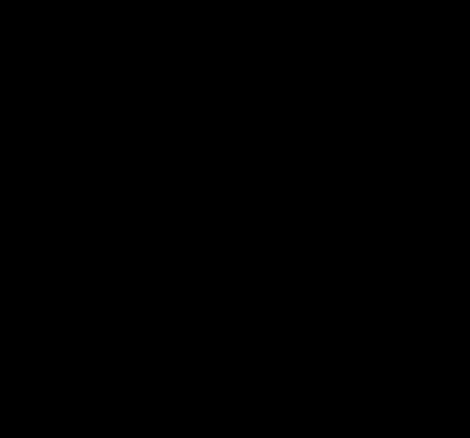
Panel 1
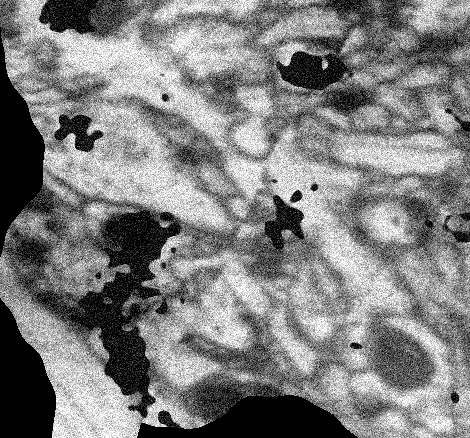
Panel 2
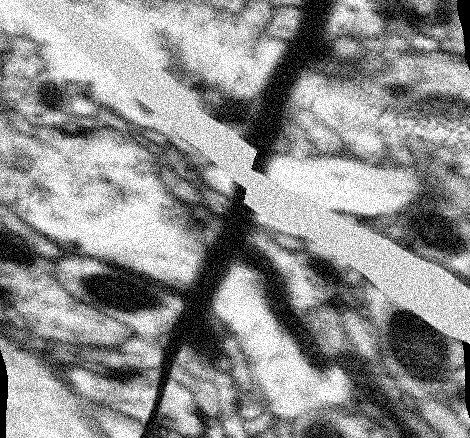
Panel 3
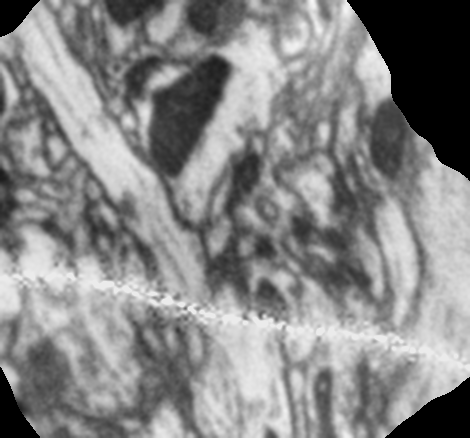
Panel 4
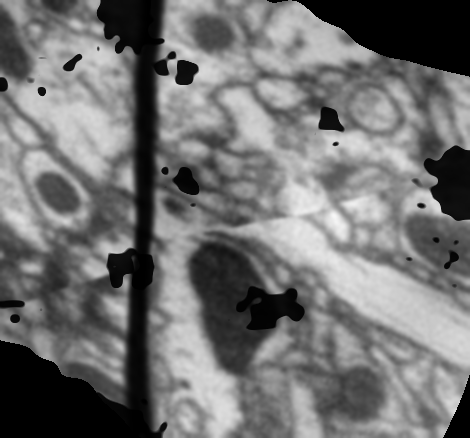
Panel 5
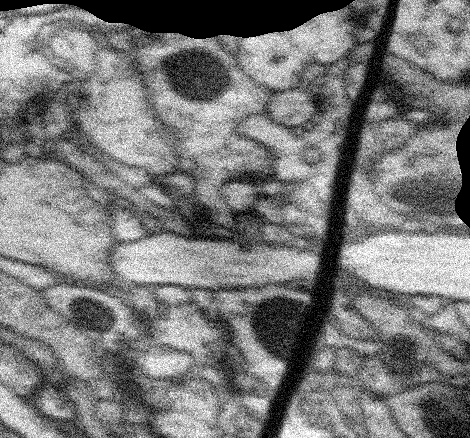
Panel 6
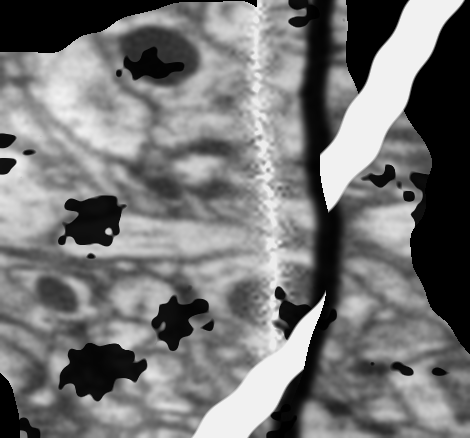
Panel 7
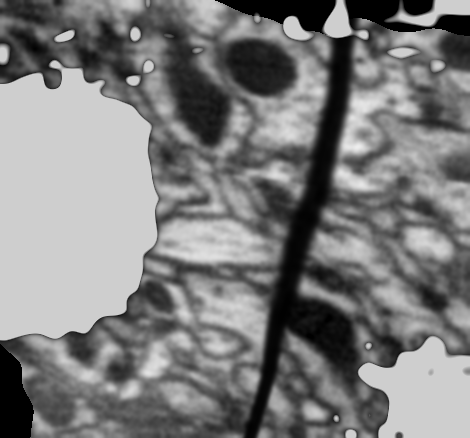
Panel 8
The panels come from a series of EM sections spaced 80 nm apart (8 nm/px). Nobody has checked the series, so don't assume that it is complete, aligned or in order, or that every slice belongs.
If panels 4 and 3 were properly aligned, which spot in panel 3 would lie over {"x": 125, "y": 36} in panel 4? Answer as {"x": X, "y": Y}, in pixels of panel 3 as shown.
{"x": 382, "y": 306}

